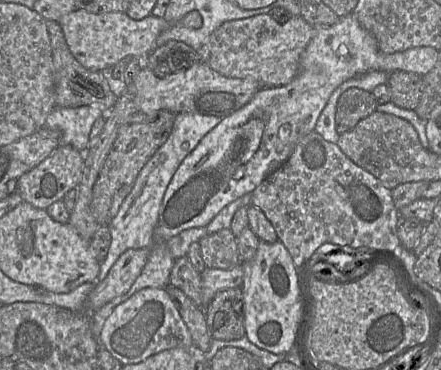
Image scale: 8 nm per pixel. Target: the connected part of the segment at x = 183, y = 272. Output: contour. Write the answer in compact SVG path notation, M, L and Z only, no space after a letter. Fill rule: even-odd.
M186 256L175 260L170 273L170 284L183 291L202 308L201 276Z

